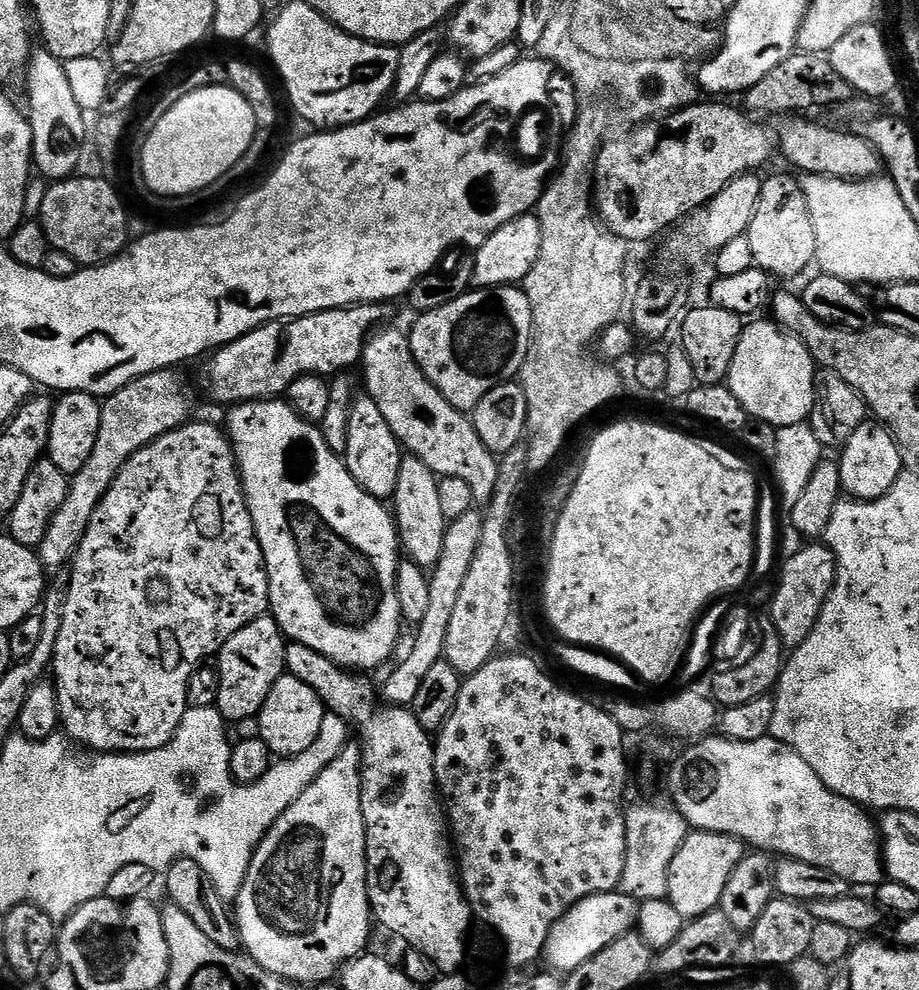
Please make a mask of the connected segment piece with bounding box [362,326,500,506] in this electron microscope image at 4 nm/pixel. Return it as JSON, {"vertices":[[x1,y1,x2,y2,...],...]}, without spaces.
{"vertices":[[388,327,373,332,364,345,362,369,368,383,367,396,378,402,378,410,382,410,386,422,390,422,390,430,394,430,401,445,411,455,426,462,437,477,462,478,462,482,470,486,477,505,491,504,494,488,498,486,500,466,497,457,485,446,482,438,478,438,478,430,474,430,471,419,450,406,450,402,446,402,446,398,442,398,439,390,428,381,426,374,422,374,410,350,407,335]]}

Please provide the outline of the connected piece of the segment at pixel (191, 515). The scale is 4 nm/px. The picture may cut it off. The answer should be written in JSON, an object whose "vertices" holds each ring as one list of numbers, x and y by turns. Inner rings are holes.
{"vertices":[[189,422,183,424,182,427,167,432,162,438,158,438,152,444,147,444,142,450,138,450,138,454,134,454,126,462,126,466,122,466,122,470,118,474,118,478,112,483,112,488,106,494,106,498,98,506,98,510,94,510,94,518,90,518,90,526,86,530,86,538,82,538,80,548,70,565,72,569,72,581,68,587,68,597,66,598,66,610,62,614,62,630,58,630,58,642,54,646,54,658,52,659,51,671,56,672,54,675,54,683,58,690,58,706,60,707,60,723,63,731,69,740,80,746,87,746,89,749,95,750,97,753,102,752,149,752,150,750,158,750,162,746,166,746,174,738,174,734,178,730,178,726,182,722,182,718,186,714,188,707,188,683,190,678,196,673,196,669,201,667,202,662,207,656,215,657,219,653,220,647,223,646,225,638,233,636,238,630,242,630,249,622,258,616,265,615,269,611,268,602,268,568,264,564,264,551,256,537,254,530,254,522,250,518,250,510,248,509,248,501,244,499,244,483,240,481,240,470,236,462,236,451,232,449,232,441,228,439,223,427,215,428,212,424,196,424,197,422]]}

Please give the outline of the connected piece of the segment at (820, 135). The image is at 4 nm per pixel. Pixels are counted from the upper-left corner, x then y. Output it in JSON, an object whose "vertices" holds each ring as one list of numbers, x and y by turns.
{"vertices":[[792,118,788,125,778,132,778,148,797,168,795,171,810,176,829,176,835,180,871,180,882,172,880,155,866,142,864,136,852,132,839,132,826,128,808,118]]}

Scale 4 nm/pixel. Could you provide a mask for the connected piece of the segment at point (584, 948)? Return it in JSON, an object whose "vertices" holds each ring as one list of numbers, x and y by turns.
{"vertices":[[599,892,580,899,555,923,544,944,542,960,556,974,571,974,628,931,639,921,639,901,625,892]]}

